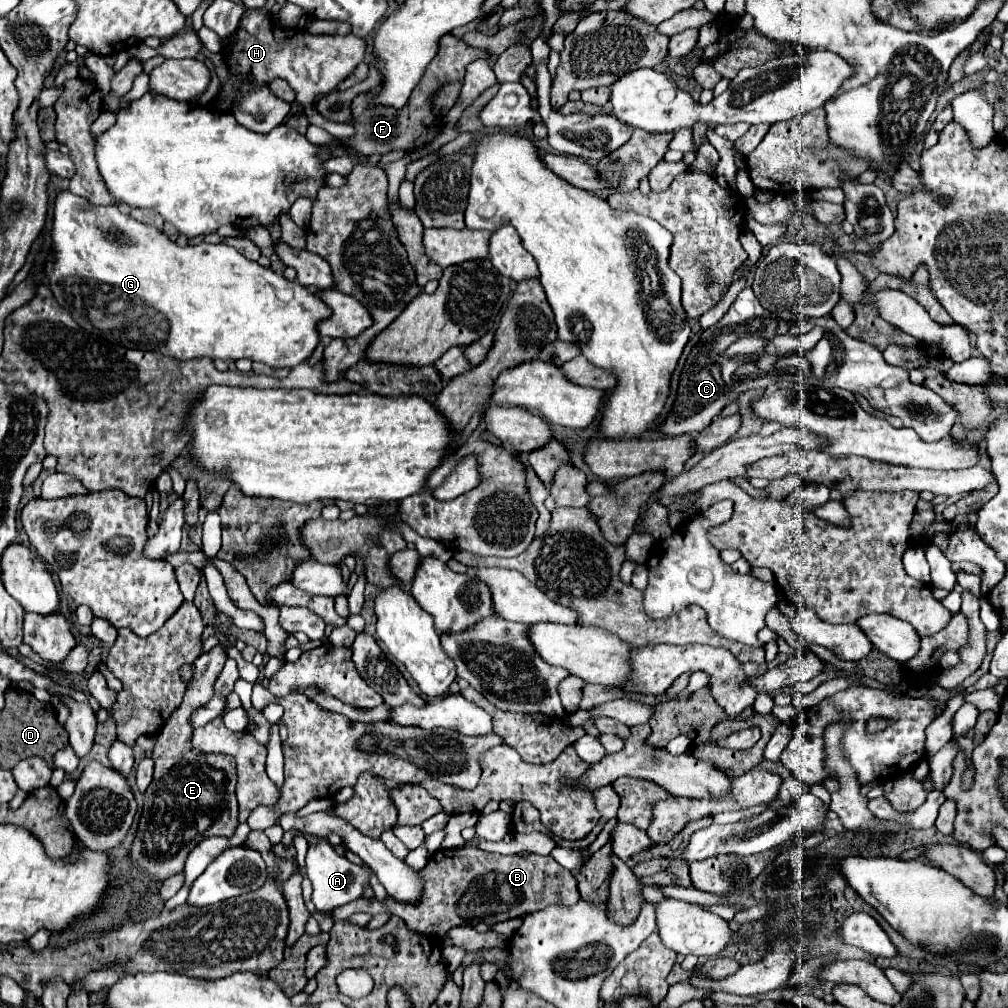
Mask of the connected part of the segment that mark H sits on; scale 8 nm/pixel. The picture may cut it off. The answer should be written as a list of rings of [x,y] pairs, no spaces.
[[[251,8],[245,12],[245,16],[241,18],[241,24],[237,26],[237,30],[227,36],[227,38],[221,38],[221,46],[223,46],[223,56],[225,56],[225,62],[227,62],[227,68],[229,68],[229,78],[233,82],[233,86],[221,86],[219,88],[219,98],[221,102],[217,102],[217,108],[219,110],[229,110],[237,90],[241,84],[259,84],[259,86],[267,86],[271,80],[275,78],[283,78],[297,94],[297,102],[301,102],[304,106],[305,114],[308,118],[309,124],[316,125],[323,128],[328,133],[336,138],[348,138],[355,135],[355,130],[350,124],[335,123],[327,120],[313,107],[313,101],[315,96],[323,96],[323,94],[329,94],[337,88],[337,84],[341,80],[345,80],[353,70],[355,66],[363,60],[365,56],[365,40],[355,36],[355,34],[347,34],[347,36],[331,36],[331,34],[309,34],[305,30],[289,30],[289,28],[281,28],[267,10],[263,8]]]

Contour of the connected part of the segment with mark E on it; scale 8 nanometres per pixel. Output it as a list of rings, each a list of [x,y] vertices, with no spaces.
[[[221,646],[199,656],[193,664],[193,680],[189,682],[187,694],[181,708],[173,714],[173,720],[163,728],[153,748],[155,776],[143,798],[143,812],[139,830],[131,846],[133,864],[155,880],[163,882],[177,870],[183,870],[187,854],[205,838],[235,834],[237,820],[237,798],[235,798],[235,758],[229,754],[205,754],[193,748],[189,726],[191,714],[207,704],[213,696],[213,684],[223,670],[227,656]]]

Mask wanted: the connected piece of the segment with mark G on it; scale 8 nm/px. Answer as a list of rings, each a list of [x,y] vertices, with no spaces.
[[[69,190],[61,192],[57,196],[57,200],[55,200],[55,218],[53,218],[51,236],[53,236],[55,262],[49,260],[49,264],[43,266],[43,276],[47,278],[57,302],[63,308],[69,308],[69,312],[73,312],[73,318],[87,332],[93,332],[95,336],[99,332],[109,342],[121,344],[125,348],[141,348],[141,350],[161,352],[165,356],[173,356],[173,358],[179,358],[179,360],[189,360],[189,358],[197,358],[197,356],[209,356],[209,358],[221,358],[221,360],[249,358],[249,360],[263,362],[263,364],[273,366],[273,368],[293,368],[293,366],[301,364],[303,360],[307,360],[313,354],[313,350],[321,342],[317,326],[331,316],[329,306],[315,294],[315,290],[305,288],[295,280],[287,280],[283,276],[277,276],[271,268],[263,268],[257,262],[245,260],[245,256],[241,256],[235,248],[231,248],[227,244],[201,242],[201,244],[195,244],[195,246],[191,246],[191,244],[189,246],[179,246],[163,230],[133,220],[129,214],[121,212],[119,206],[93,206],[85,198],[73,196]]]

